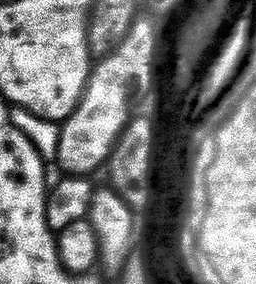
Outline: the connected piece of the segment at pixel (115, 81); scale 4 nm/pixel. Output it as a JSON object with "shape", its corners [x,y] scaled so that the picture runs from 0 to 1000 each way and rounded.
{"shape":[[[535,70],[500,134],[422,201],[371,218],[328,345],[281,408],[246,430],[227,577],[254,595],[254,613],[344,623],[371,595],[402,599],[453,500],[500,451],[500,366],[531,327],[531,285],[586,282],[609,229],[609,102],[590,70],[566,70]]]}

